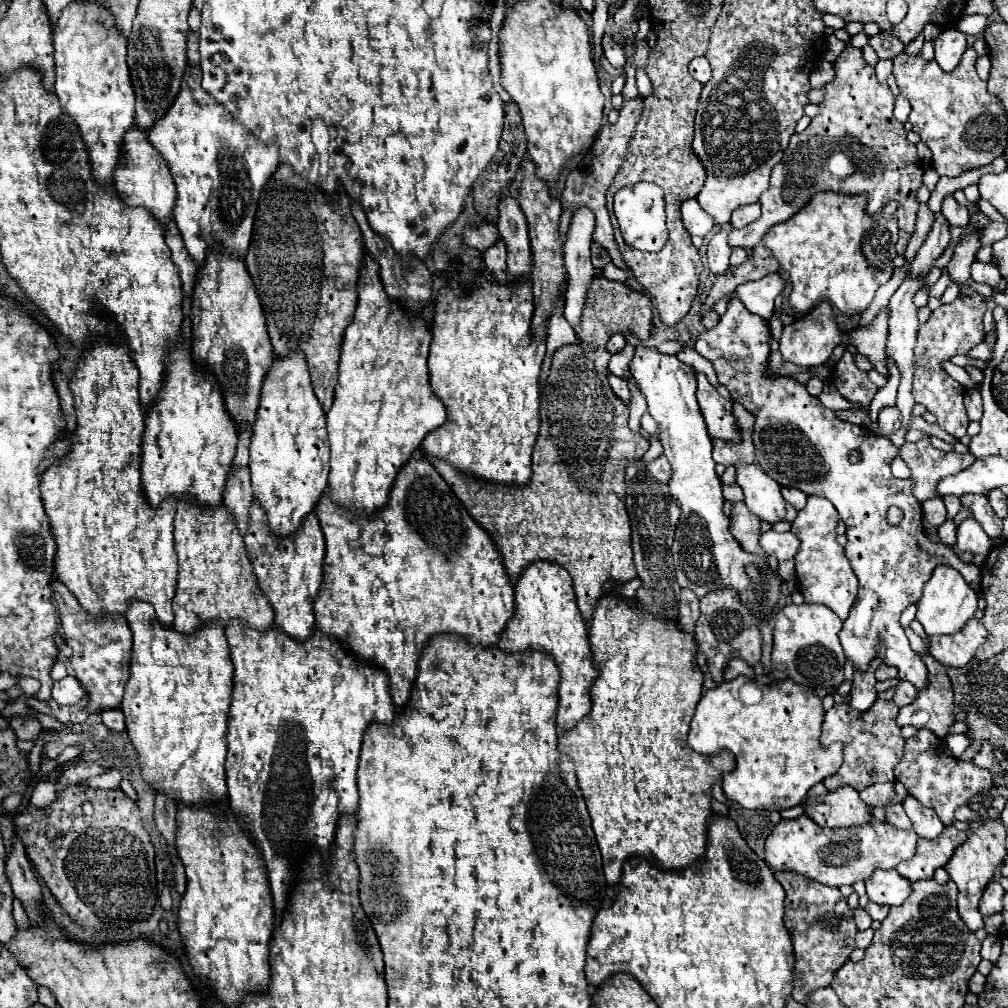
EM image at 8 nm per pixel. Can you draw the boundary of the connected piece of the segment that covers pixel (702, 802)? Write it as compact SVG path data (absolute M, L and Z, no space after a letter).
M609 593L597 603L589 625L589 641L599 671L591 685L593 707L573 731L559 737L559 753L575 763L577 783L603 855L607 883L619 883L623 863L629 857L643 857L653 867L667 871L691 867L705 859L707 825L713 815L711 787L721 781L723 773L735 769L733 753L705 757L687 745L689 723L703 691L703 673L695 663L695 637L685 637L677 625L661 625L645 613L633 613L633 599Z

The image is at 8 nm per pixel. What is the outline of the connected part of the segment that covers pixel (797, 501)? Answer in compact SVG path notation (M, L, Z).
M781 487L781 493L783 493L785 501L791 503L795 509L803 509L803 507L805 507L807 495L805 495L803 491L799 491L799 489L795 489L795 487Z

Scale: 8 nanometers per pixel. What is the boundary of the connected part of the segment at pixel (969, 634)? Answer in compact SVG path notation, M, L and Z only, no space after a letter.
M969 619L965 629L953 635L931 637L929 653L947 667L965 667L973 657L975 651L987 641L987 629L981 621Z

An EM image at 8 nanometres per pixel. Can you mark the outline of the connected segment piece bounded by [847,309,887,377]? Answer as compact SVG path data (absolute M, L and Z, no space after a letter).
M881 309L881 313L873 319L871 325L849 331L847 333L849 345L853 345L861 355L865 355L879 373L887 377L887 365L885 365L885 339L887 339L887 313Z

